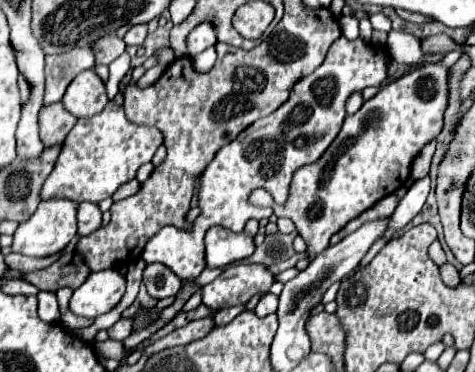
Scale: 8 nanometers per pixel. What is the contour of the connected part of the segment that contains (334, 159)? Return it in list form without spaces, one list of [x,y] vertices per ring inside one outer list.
[[[422,65],[394,83],[382,87],[370,101],[366,101],[358,113],[346,117],[342,131],[332,141],[330,149],[314,163],[298,169],[290,185],[290,201],[274,209],[276,217],[288,217],[294,221],[296,231],[304,237],[310,257],[322,253],[330,245],[330,237],[338,233],[348,221],[370,209],[382,197],[394,193],[404,181],[410,179],[410,165],[426,143],[436,139],[444,127],[444,111],[448,107],[448,77],[450,67]]]

